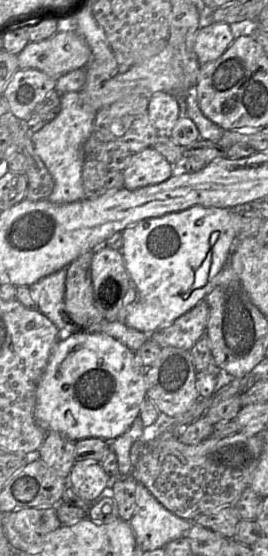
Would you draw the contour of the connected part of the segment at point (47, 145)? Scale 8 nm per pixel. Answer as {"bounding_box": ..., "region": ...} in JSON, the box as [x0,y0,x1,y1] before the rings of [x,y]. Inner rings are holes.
{"bounding_box":[32,92,96,203],"region":[[[67,92],[61,94],[59,114],[32,134],[35,151],[54,180],[54,188],[47,198],[50,202],[71,203],[92,196],[84,188],[81,172],[85,161],[85,142],[93,133],[95,116],[96,112],[82,102],[80,92]]]}

